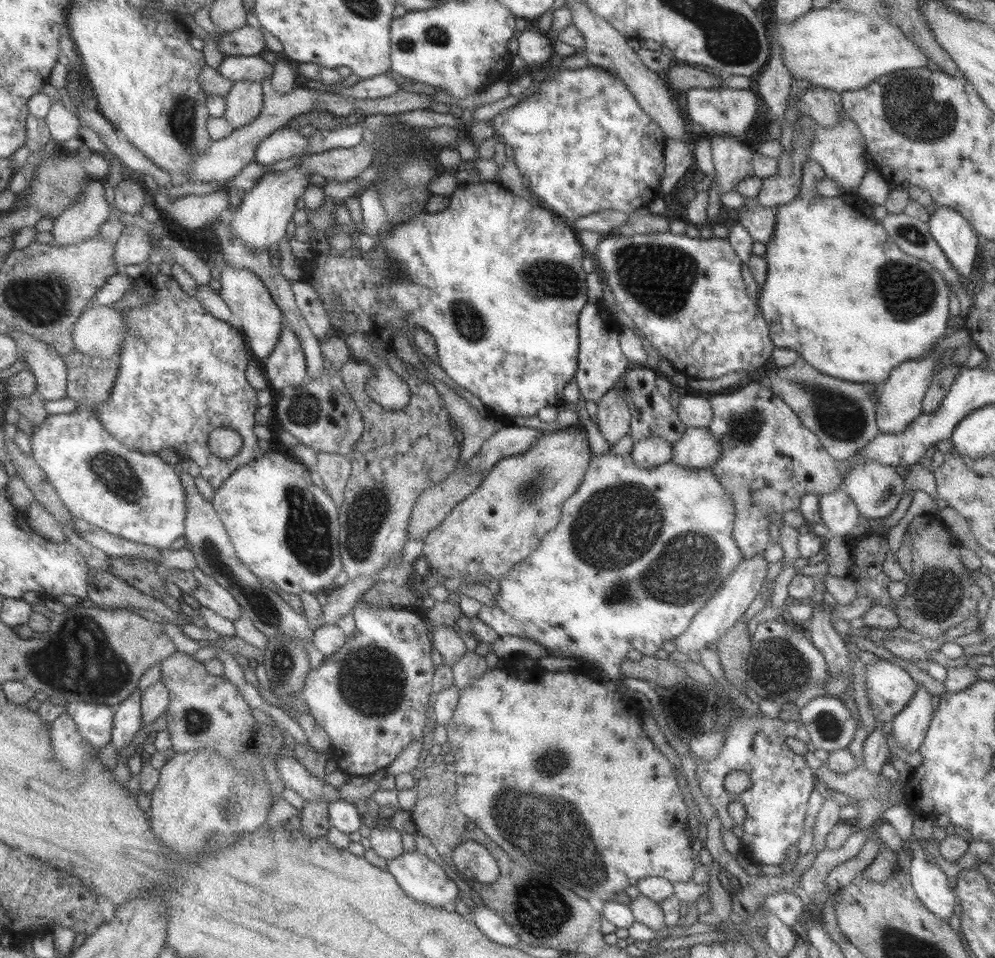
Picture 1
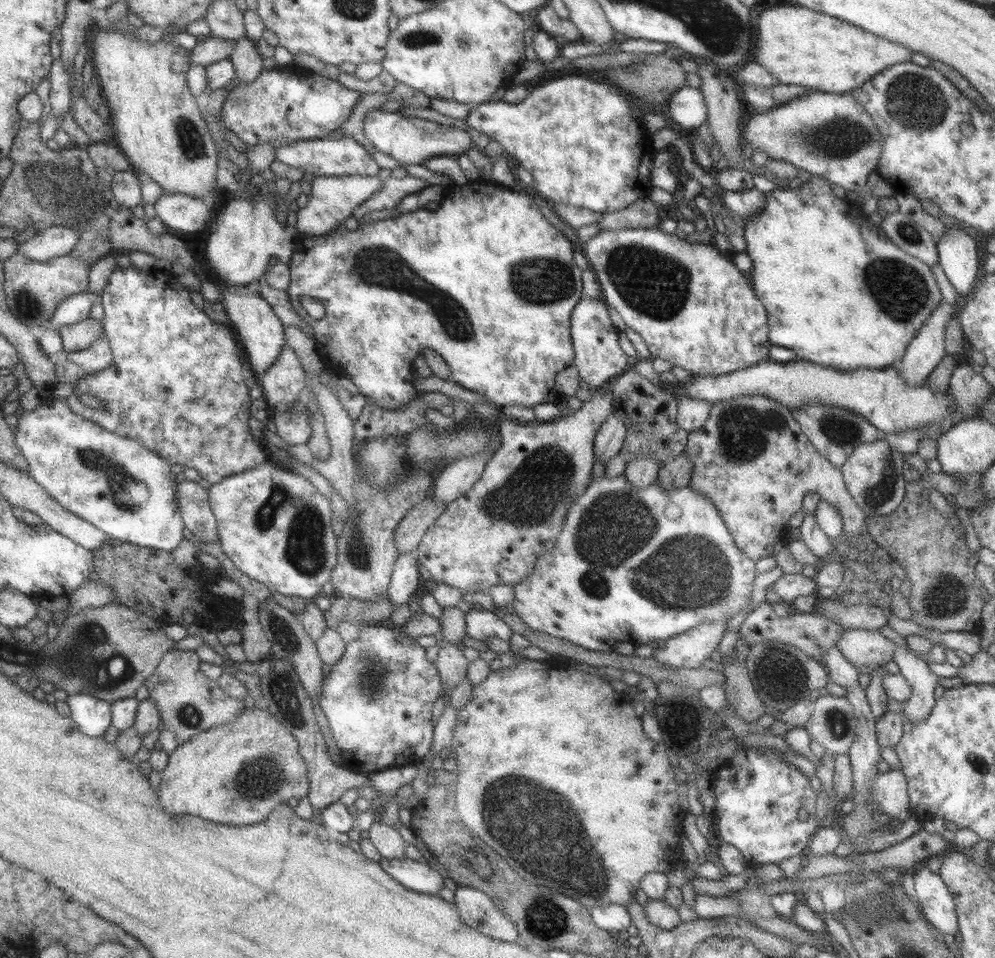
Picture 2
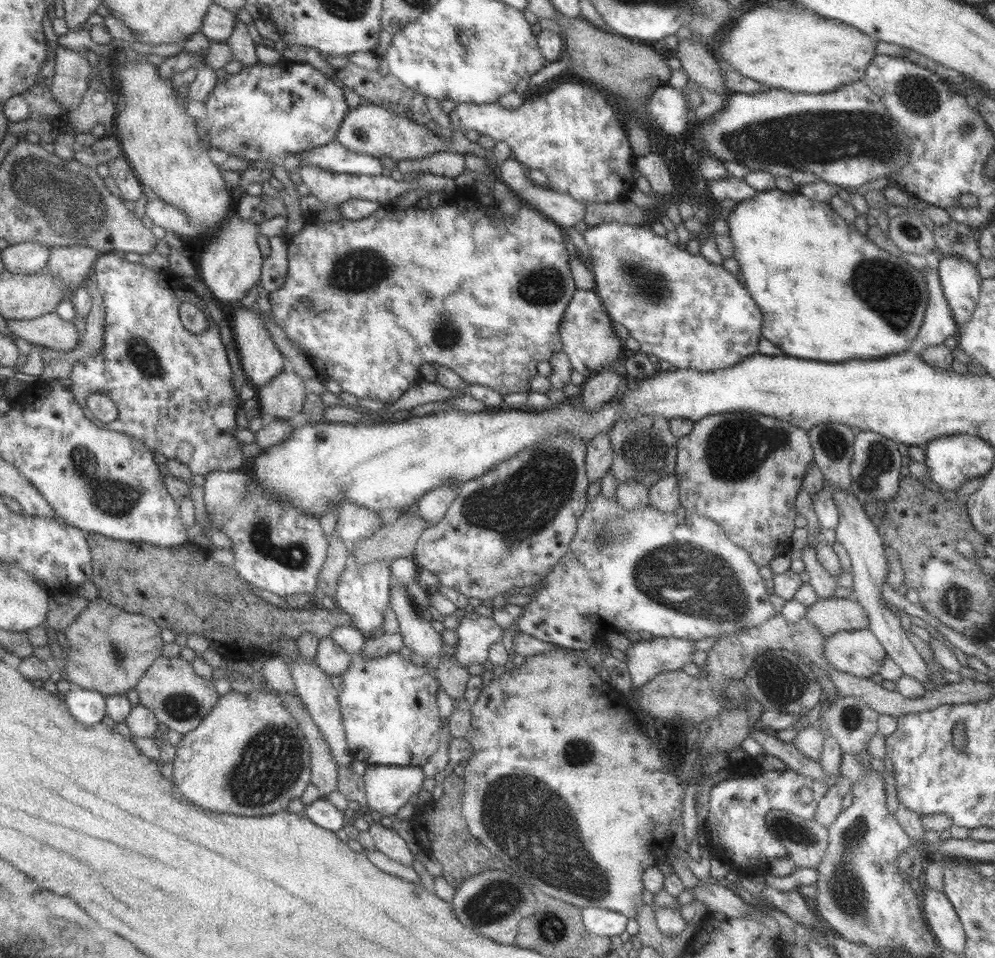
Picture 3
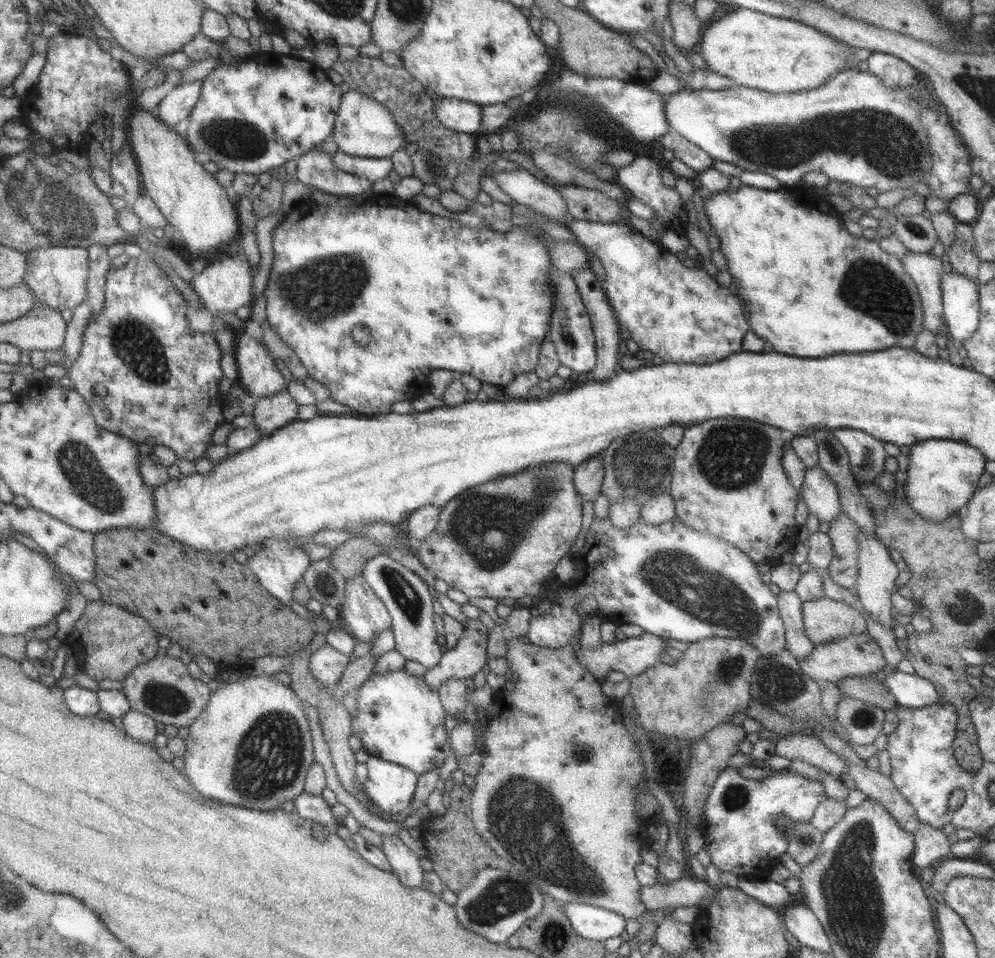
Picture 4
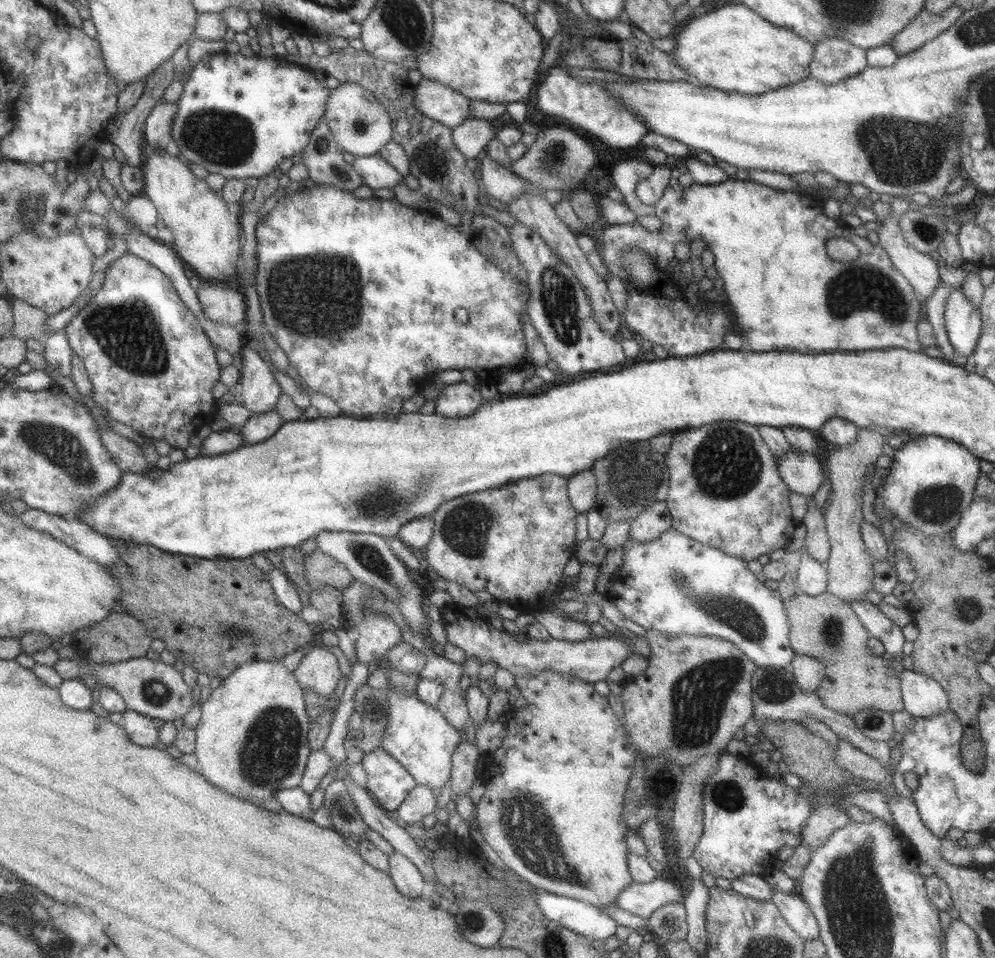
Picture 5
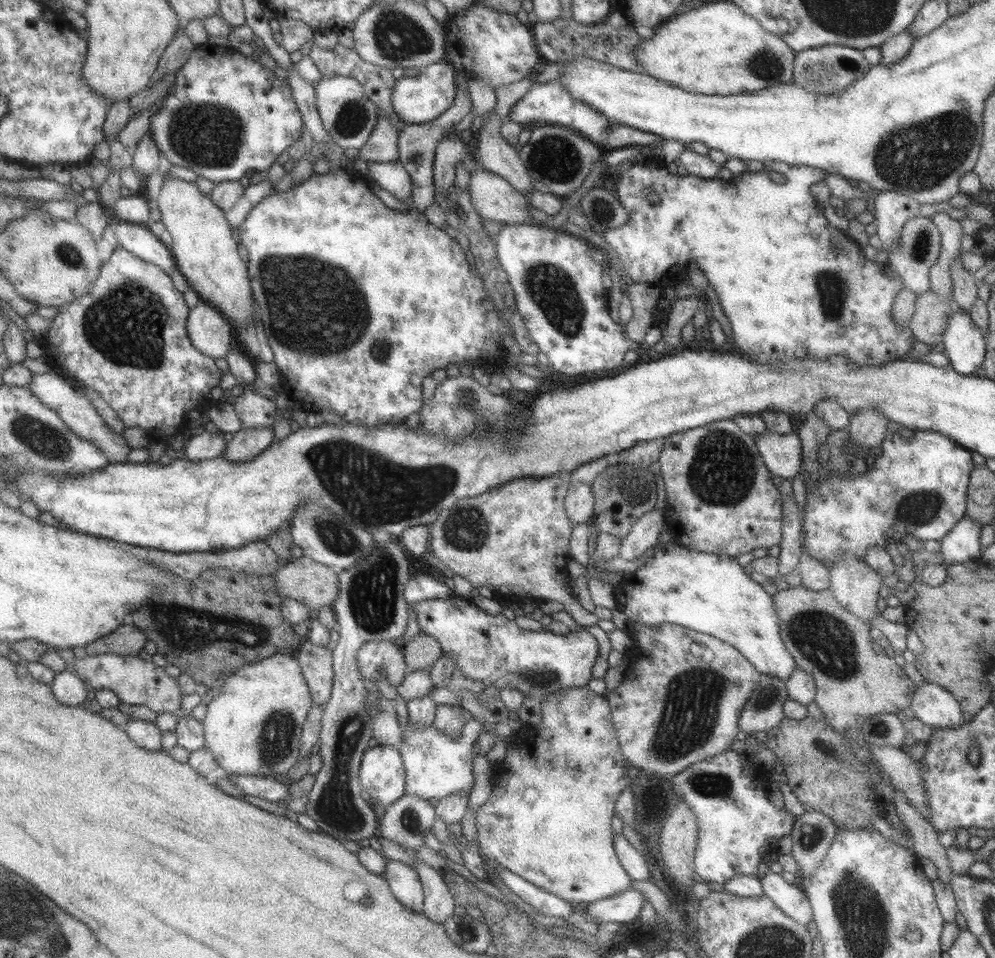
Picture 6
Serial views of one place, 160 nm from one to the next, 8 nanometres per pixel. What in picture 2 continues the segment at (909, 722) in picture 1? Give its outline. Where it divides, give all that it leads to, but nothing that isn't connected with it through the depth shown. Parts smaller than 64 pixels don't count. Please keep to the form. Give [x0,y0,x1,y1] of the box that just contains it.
[891,644,939,721]

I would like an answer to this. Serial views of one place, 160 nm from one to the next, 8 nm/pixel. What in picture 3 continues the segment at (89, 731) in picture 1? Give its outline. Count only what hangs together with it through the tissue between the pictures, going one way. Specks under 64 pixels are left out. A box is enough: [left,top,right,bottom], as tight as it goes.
[64,685,106,724]

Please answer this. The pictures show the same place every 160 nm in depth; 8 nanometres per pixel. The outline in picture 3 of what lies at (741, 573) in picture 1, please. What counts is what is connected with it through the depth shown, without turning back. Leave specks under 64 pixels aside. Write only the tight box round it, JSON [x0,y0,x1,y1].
[624,637,696,688]

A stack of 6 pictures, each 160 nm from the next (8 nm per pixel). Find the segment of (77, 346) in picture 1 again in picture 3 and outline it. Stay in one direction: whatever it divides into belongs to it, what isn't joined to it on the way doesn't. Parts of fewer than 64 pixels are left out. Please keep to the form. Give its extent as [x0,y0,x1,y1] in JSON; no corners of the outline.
[6,311,78,351]

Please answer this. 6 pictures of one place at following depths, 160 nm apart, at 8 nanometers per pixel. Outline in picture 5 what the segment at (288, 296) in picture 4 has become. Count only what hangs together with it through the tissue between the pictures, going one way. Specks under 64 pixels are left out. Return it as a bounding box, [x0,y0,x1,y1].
[254,183,528,419]

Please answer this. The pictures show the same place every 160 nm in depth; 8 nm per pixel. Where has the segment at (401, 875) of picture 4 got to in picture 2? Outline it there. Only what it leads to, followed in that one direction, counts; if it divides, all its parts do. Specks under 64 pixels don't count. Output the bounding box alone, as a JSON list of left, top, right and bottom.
[364,820,407,859]

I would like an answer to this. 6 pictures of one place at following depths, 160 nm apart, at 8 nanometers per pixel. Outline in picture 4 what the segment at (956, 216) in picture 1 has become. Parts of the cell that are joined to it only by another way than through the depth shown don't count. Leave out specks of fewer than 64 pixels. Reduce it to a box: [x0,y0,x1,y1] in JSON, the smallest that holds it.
[941,271,978,344]

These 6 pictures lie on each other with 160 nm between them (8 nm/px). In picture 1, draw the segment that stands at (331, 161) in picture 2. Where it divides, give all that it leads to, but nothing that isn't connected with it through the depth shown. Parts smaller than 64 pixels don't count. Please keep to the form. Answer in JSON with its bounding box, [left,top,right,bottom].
[253,126,308,165]

